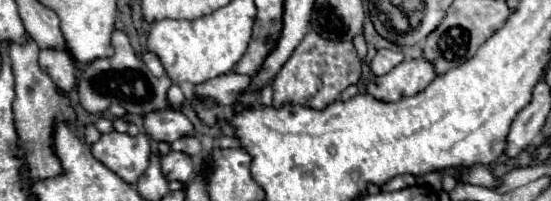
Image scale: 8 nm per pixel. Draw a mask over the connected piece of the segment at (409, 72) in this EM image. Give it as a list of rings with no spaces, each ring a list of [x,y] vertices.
[[[426,58],[404,60],[384,76],[376,76],[368,82],[366,90],[382,102],[396,102],[402,96],[414,96],[422,92],[436,78],[434,64]]]

